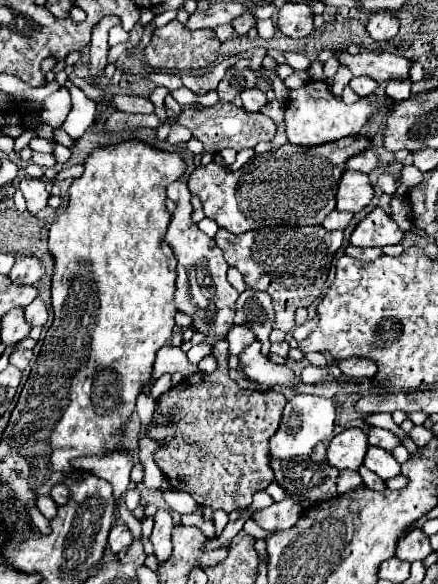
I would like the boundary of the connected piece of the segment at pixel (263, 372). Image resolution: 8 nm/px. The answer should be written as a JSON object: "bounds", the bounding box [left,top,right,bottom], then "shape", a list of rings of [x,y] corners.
{"bounds":[239,340,295,388],"shape":[[[255,340],[247,350],[243,350],[239,360],[241,360],[241,368],[245,370],[245,374],[259,384],[277,386],[277,388],[293,386],[293,380],[295,380],[293,370],[285,364],[279,366],[279,364],[271,362],[267,356],[263,356],[259,340]]]}

